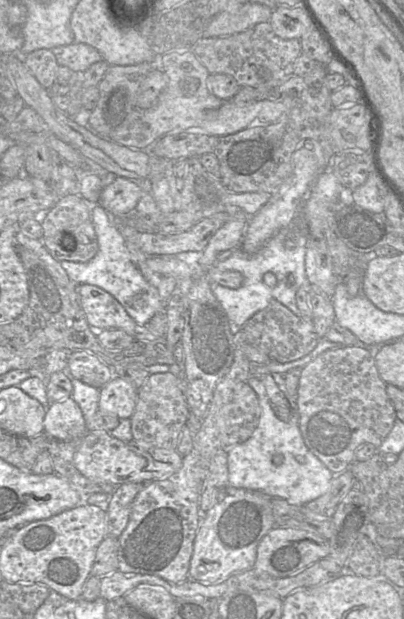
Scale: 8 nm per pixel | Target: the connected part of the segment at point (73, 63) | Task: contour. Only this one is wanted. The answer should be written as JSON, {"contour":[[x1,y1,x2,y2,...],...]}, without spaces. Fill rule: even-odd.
{"contour":[[74,42,70,45,52,49,60,66,66,66,72,71,85,72,91,65,102,60,97,49,85,44]]}

